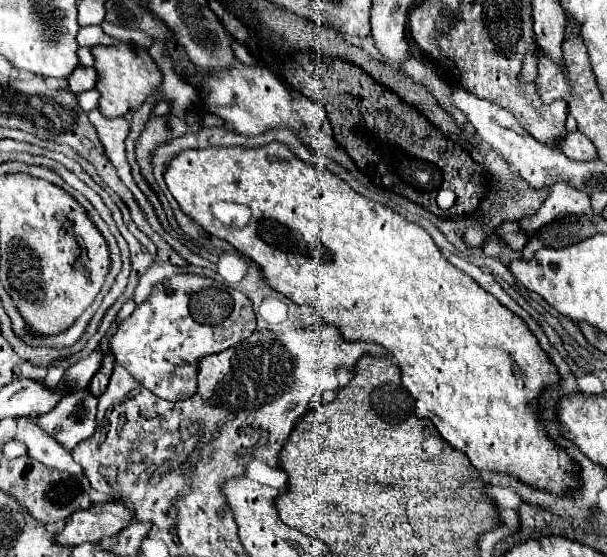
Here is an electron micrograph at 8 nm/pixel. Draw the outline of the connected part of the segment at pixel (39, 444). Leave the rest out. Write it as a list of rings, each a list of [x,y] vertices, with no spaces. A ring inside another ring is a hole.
[[[18,418],[16,440],[28,446],[28,456],[32,456],[34,460],[40,460],[46,466],[56,468],[60,472],[82,474],[82,466],[72,460],[70,452],[66,452],[50,434],[44,434],[44,430],[40,430],[24,418]]]

